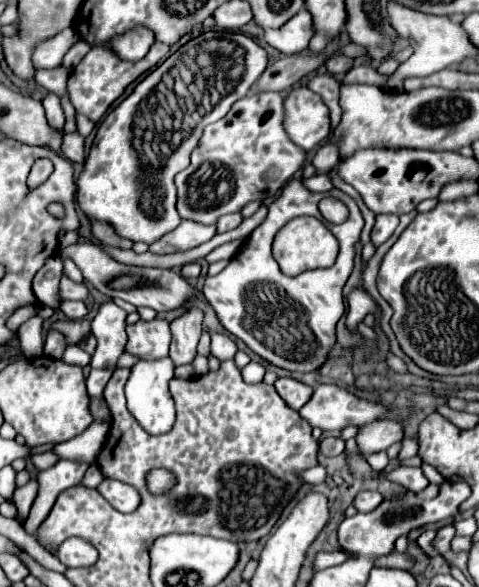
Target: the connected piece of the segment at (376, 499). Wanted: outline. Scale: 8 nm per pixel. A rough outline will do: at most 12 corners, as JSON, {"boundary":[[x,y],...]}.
{"boundary":[[364,490],[356,496],[358,512],[372,512],[384,500],[380,492]]}

